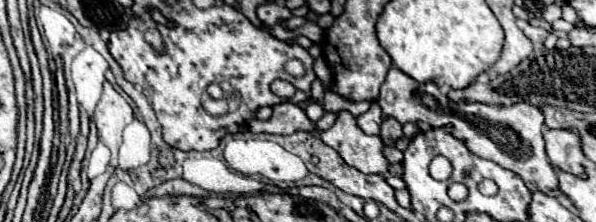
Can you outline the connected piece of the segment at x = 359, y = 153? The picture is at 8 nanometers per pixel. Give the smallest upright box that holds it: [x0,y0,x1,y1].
[317,112,389,174]

